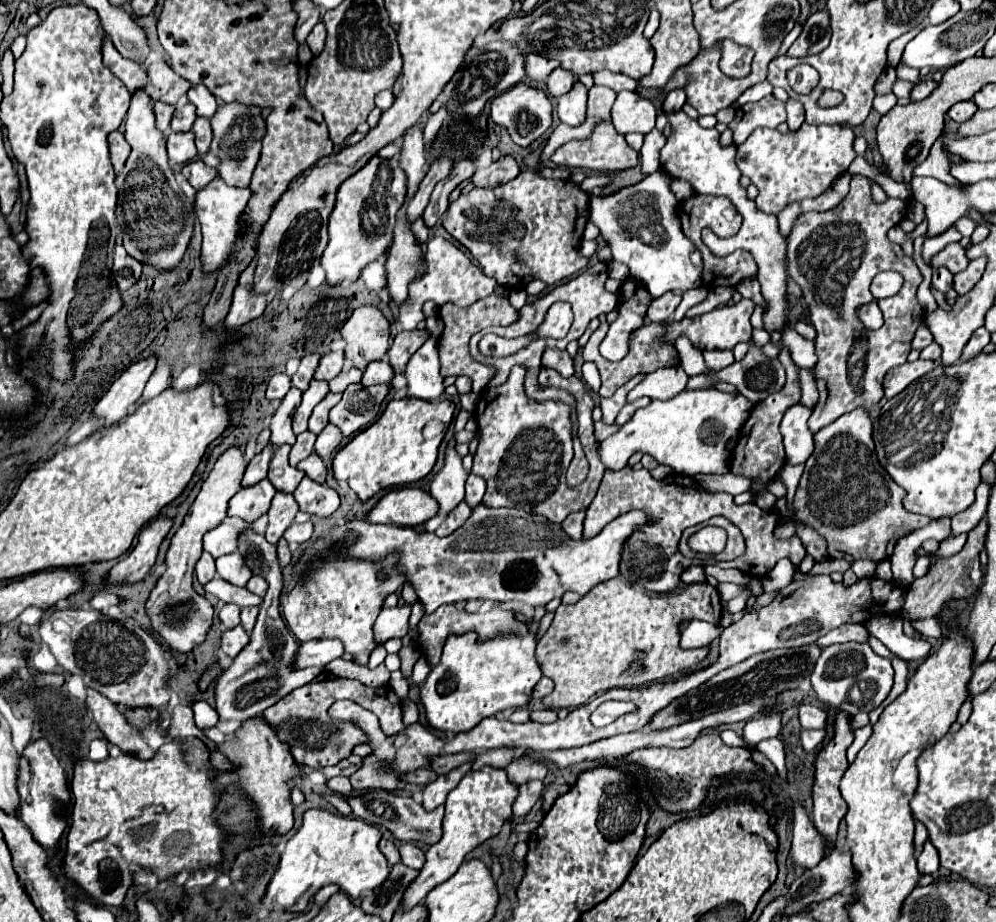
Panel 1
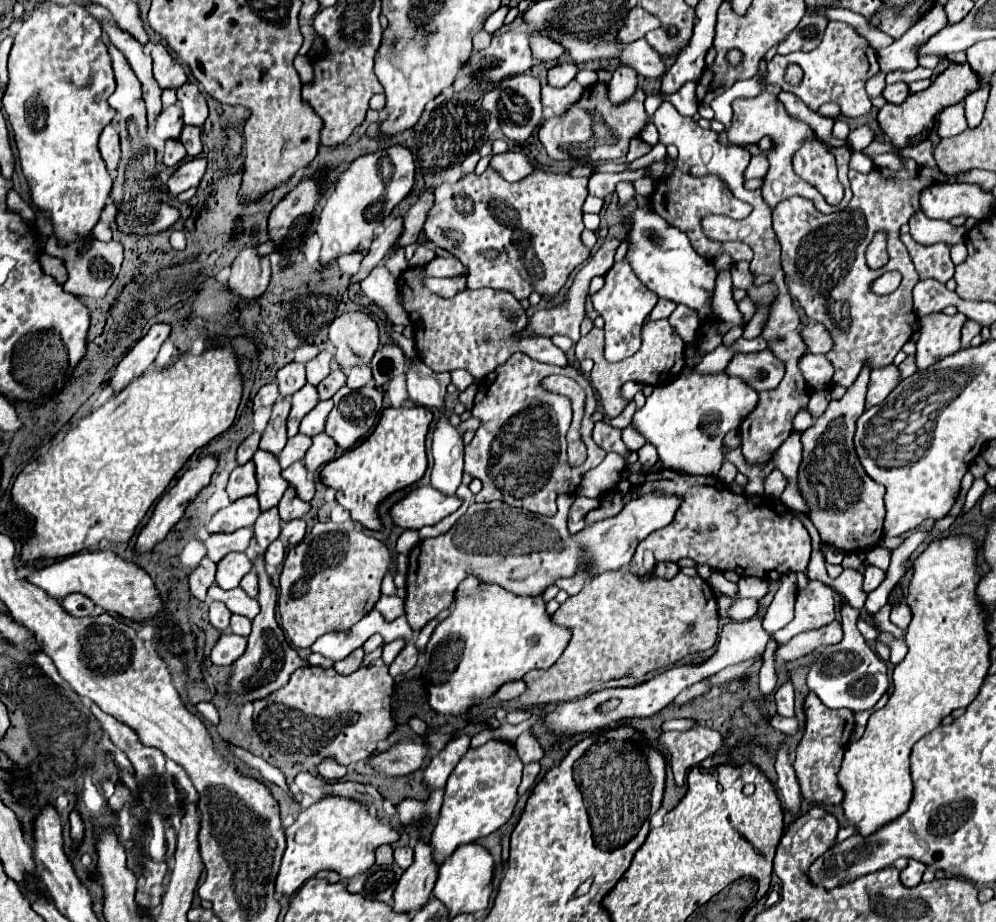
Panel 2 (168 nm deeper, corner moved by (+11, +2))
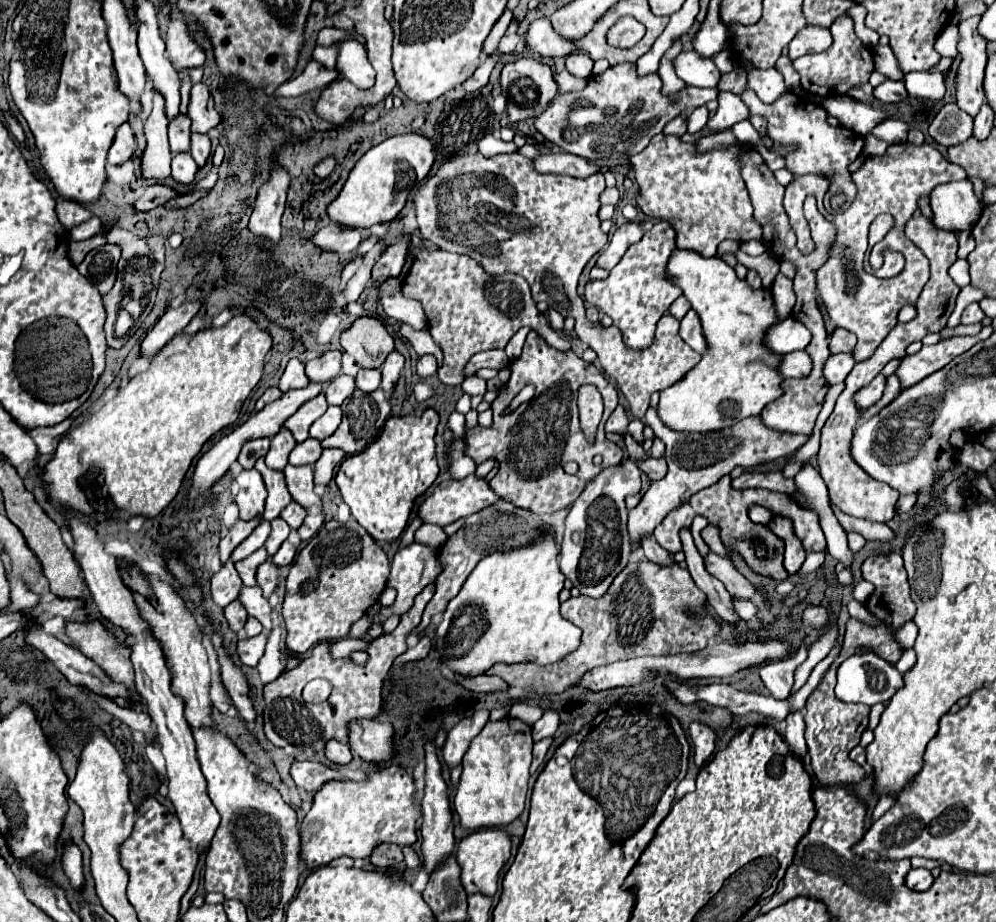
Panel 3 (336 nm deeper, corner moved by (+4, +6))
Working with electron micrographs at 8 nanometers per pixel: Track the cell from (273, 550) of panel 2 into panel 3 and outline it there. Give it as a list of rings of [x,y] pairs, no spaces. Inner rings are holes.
[[[285,541],[283,545],[281,545],[281,549],[271,557],[271,561],[275,563],[275,565],[289,565],[293,559],[295,559],[295,553],[297,553],[297,549],[289,543],[289,541]]]

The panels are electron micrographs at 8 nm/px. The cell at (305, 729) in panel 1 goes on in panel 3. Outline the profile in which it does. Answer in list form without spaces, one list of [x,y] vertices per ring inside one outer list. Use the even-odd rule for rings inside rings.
[[[427,585],[417,597],[415,597],[415,605],[409,609],[409,613],[405,613],[397,625],[397,629],[385,637],[373,639],[367,653],[369,653],[369,661],[365,665],[355,665],[349,657],[345,659],[331,659],[329,655],[329,643],[321,643],[313,649],[313,653],[301,661],[299,667],[281,673],[275,681],[267,683],[263,689],[263,701],[265,701],[265,711],[263,711],[263,721],[265,721],[265,735],[267,739],[287,751],[295,751],[301,753],[303,749],[311,747],[315,753],[325,749],[325,741],[329,739],[337,739],[337,741],[345,741],[349,743],[349,721],[355,719],[373,719],[379,717],[381,707],[383,707],[383,681],[387,677],[387,671],[391,667],[391,663],[405,653],[407,643],[405,637],[409,635],[409,631],[413,627],[419,625],[421,615],[425,605],[429,603],[429,599],[433,597],[435,587]],[[323,677],[333,685],[333,691],[329,695],[329,699],[325,703],[307,703],[301,695],[303,687],[311,681]]]

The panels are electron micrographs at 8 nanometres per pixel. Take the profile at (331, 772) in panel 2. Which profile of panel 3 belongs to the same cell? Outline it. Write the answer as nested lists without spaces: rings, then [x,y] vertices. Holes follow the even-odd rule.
[[[335,739],[327,741],[327,745],[325,745],[325,757],[327,757],[331,763],[339,765],[339,767],[347,765],[347,763],[353,759],[349,745],[339,743],[339,741],[335,741]]]

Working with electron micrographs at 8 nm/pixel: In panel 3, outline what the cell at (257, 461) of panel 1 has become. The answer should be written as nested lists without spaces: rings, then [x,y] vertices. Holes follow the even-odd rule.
[[[257,469],[251,471],[241,471],[235,477],[237,485],[239,485],[239,493],[235,495],[235,503],[239,507],[239,517],[241,519],[253,519],[257,515],[263,515],[263,505],[265,505],[265,485],[261,479],[261,473]]]

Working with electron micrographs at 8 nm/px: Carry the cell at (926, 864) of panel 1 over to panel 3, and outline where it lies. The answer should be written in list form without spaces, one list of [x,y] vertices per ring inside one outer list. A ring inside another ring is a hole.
[[[911,869],[905,879],[907,887],[913,891],[927,891],[933,883],[933,875],[927,869]]]

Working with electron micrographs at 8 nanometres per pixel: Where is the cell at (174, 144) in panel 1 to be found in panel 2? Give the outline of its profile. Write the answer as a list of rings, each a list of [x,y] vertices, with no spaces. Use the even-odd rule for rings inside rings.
[[[166,141],[166,151],[164,151],[164,165],[174,167],[186,157],[186,149],[182,149],[180,141]]]

